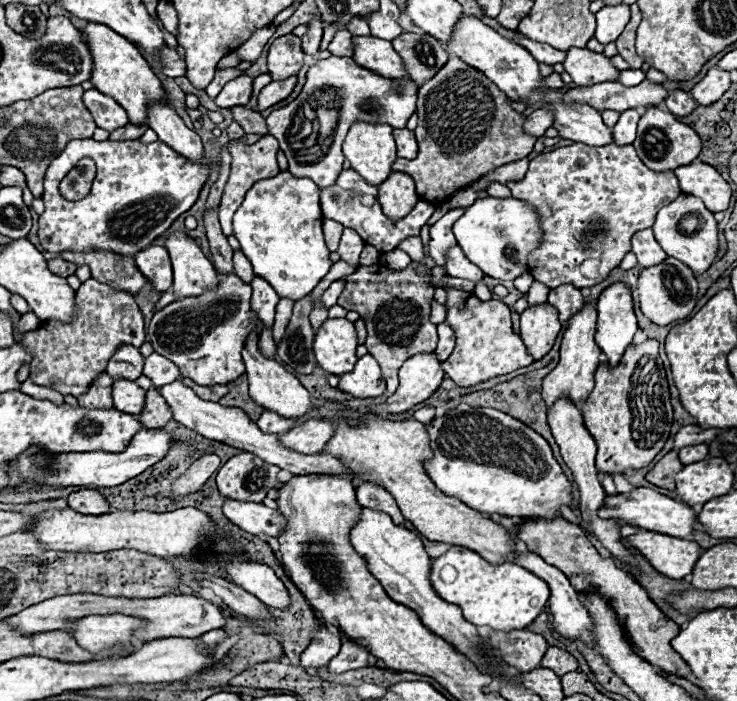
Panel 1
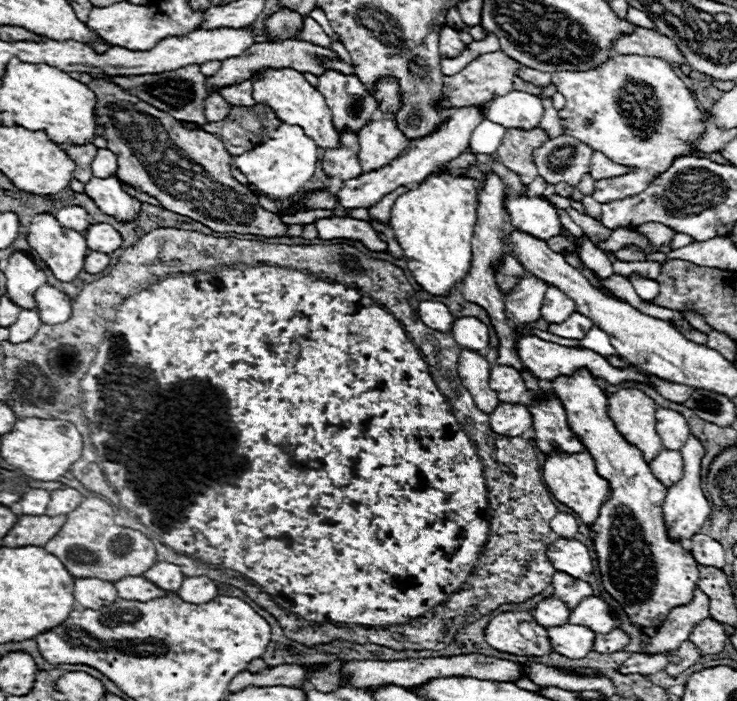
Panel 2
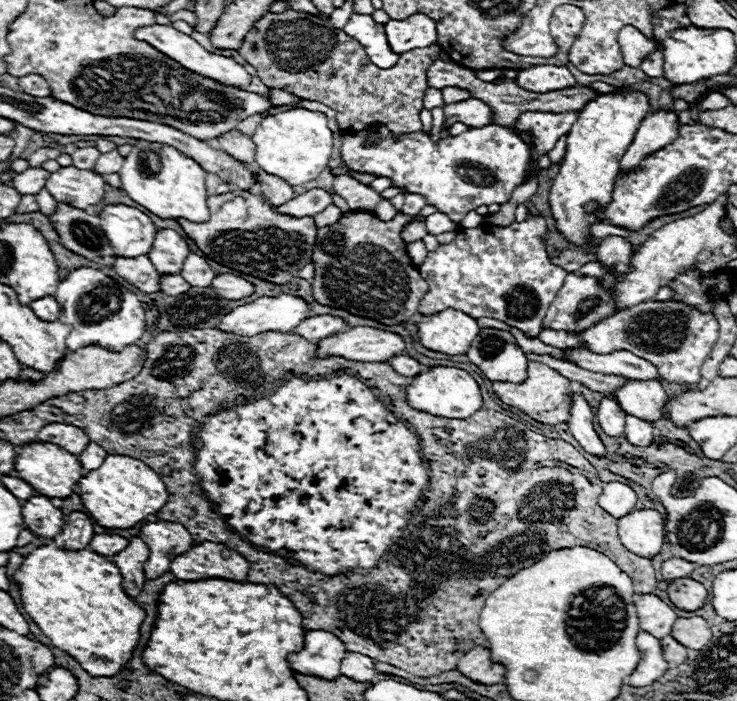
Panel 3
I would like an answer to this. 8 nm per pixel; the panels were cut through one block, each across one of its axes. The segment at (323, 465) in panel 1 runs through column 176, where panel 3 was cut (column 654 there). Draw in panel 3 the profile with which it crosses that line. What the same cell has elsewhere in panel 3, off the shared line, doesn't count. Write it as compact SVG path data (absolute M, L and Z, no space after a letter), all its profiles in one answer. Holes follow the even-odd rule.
M628 380L620 390L614 392L622 410L646 422L656 422L664 416L664 404L668 394L658 380Z

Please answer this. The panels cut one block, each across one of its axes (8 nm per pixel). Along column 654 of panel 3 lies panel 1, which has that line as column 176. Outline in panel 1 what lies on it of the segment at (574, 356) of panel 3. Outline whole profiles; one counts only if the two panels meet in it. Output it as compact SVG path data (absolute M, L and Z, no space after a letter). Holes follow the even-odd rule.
M150 354L144 362L144 376L152 380L152 386L164 386L168 382L174 382L180 378L178 374L178 366L168 362L164 356L160 354Z

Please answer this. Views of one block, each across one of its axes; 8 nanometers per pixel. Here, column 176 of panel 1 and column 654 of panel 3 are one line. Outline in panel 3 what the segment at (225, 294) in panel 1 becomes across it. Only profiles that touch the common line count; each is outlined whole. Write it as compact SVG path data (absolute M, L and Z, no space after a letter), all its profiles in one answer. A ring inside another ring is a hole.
M650 300L650 302L640 302L636 306L630 306L626 310L620 310L610 318L604 318L602 322L594 324L580 336L544 328L538 334L538 338L544 344L554 348L572 346L572 342L584 340L590 350L596 350L596 354L608 354L612 350L628 350L638 358L652 362L658 370L658 378L666 382L682 384L682 386L692 386L702 378L700 368L706 356L712 352L712 346L718 338L718 322L714 314L704 314L686 302Z

